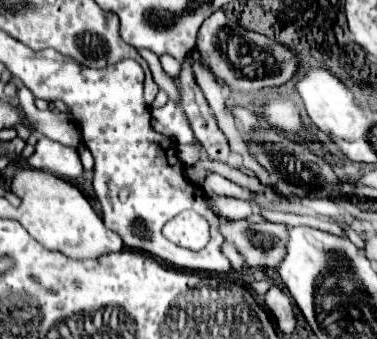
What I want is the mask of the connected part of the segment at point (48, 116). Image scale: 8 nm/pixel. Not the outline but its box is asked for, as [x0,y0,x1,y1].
[16,82,82,148]

